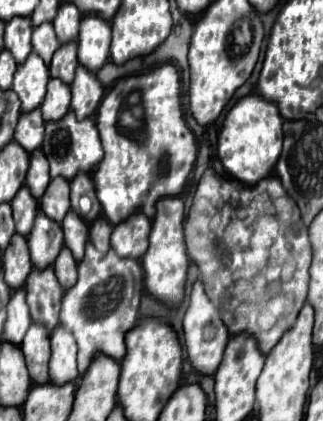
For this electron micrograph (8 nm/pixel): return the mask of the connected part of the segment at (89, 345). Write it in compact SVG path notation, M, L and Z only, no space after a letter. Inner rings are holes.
M88 241L86 255L78 263L78 281L64 293L60 325L72 331L78 343L78 371L84 373L96 353L106 353L112 359L120 361L126 353L124 335L138 319L138 305L142 295L144 271L138 259L118 257L114 249L106 255L100 255L98 249ZM136 289L136 303L134 303Z

